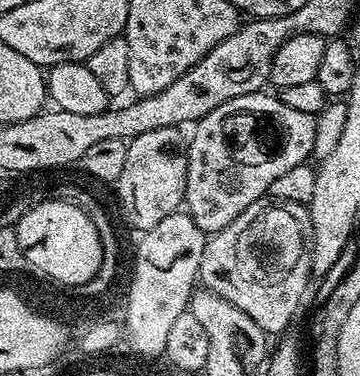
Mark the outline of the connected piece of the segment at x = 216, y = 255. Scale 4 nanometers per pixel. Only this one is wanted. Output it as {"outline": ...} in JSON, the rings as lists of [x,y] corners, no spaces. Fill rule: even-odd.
{"outline":[[[264,200],[248,205],[230,225],[223,227],[223,231],[212,234],[206,240],[199,281],[204,288],[212,291],[227,301],[239,307],[246,315],[251,315],[255,323],[266,335],[273,333],[284,334],[284,329],[293,321],[301,300],[305,297],[305,288],[311,278],[311,253],[307,248],[307,225],[309,220],[308,208],[301,207],[297,217],[292,208],[281,203],[268,203]]]}

